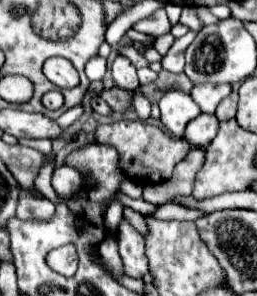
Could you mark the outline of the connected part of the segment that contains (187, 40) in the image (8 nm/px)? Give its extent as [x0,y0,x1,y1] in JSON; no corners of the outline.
[161,32,195,74]

